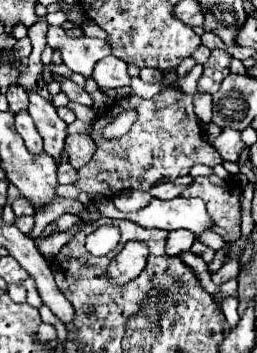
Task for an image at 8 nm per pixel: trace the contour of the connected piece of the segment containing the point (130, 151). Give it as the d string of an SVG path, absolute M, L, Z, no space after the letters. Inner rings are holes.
M175 87L161 91L153 99L141 99L135 95L121 99L107 115L93 123L91 137L97 145L97 151L93 159L77 171L79 181L75 183L75 187L81 193L87 193L89 199L97 195L113 197L125 189L151 189L155 183L175 181L177 177L187 175L197 163L209 167L223 163L217 151L201 135L199 119L193 113L193 97ZM127 109L137 111L137 121L131 125L131 129L119 139L103 139L103 127Z

